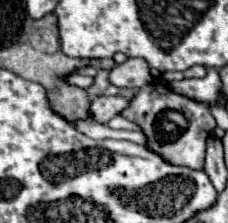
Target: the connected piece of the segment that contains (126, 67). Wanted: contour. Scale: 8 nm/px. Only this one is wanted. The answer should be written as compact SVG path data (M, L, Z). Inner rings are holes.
M129 58L109 70L109 84L117 88L141 88L153 80L151 70L143 58Z

